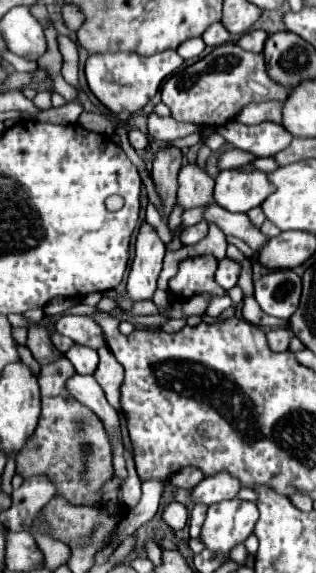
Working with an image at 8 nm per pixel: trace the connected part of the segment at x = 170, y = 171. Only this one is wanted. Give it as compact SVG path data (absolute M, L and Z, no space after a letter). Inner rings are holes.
M161 146L155 152L153 168L151 168L151 178L155 184L155 190L161 198L163 204L163 216L169 218L177 204L177 174L181 168L181 150L175 146Z

